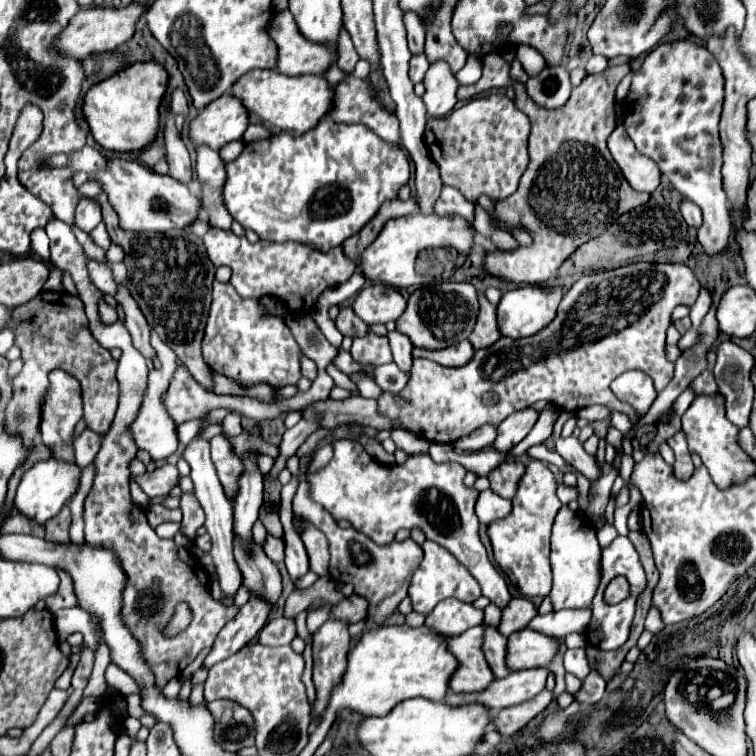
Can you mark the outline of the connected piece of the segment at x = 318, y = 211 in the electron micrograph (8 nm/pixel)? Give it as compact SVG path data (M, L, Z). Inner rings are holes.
M329 117L315 127L315 131L307 131L307 135L301 137L277 133L263 141L245 143L243 153L227 163L225 171L227 181L221 197L239 225L255 231L267 241L297 241L327 253L331 247L357 235L377 215L385 201L399 197L399 189L411 177L411 163L401 145L379 139L369 127L363 127L361 123L335 123Z

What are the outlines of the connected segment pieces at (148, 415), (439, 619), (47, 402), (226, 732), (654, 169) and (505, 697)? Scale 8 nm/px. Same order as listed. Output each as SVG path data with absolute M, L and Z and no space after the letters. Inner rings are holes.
M153 343L153 349L157 351L157 355L161 359L161 369L151 369L149 371L145 397L143 397L143 403L141 403L141 409L139 409L137 417L135 417L135 421L129 425L129 433L131 433L137 449L147 451L153 461L159 461L159 459L167 459L179 447L179 441L177 441L177 435L175 435L175 423L167 415L167 411L165 411L165 407L161 403L161 397L167 391L167 387L169 387L169 383L171 383L171 379L175 375L177 355L165 343L157 343L157 345Z
M443 599L427 615L425 625L439 631L445 637L457 637L471 627L483 625L483 611L459 599Z
M53 369L49 373L49 389L41 403L41 423L39 423L41 439L51 449L51 457L65 461L65 463L75 463L73 429L81 417L83 417L83 407L81 407L79 381L75 377L71 377L69 373L65 373L63 369Z
M213 701L207 703L207 709L215 719L213 737L225 751L239 751L253 745L253 719L245 707L233 701Z
M623 125L615 127L607 143L623 177L635 191L651 193L657 189L661 177L657 163L653 163L653 159L647 159L637 151L635 143L631 143L631 137L625 133Z
M545 667L539 669L523 669L513 671L507 675L507 679L495 679L495 683L489 687L489 691L475 695L455 695L453 691L447 693L447 703L487 703L491 711L501 711L505 707L515 707L519 703L525 703L539 695L545 689L549 671Z

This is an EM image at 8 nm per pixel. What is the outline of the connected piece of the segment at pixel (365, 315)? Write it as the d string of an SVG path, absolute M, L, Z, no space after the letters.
M375 283L363 287L357 293L353 301L353 311L367 325L375 325L375 323L397 321L397 317L405 311L405 305L407 305L405 297L395 287Z

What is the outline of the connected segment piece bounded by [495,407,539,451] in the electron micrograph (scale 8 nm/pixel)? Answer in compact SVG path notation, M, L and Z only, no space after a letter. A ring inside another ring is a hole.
M527 407L523 411L511 413L499 427L497 427L497 439L495 439L495 449L507 451L515 447L525 435L533 429L533 425L539 419L539 411L533 407Z

